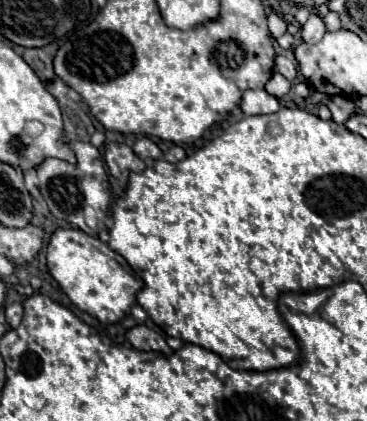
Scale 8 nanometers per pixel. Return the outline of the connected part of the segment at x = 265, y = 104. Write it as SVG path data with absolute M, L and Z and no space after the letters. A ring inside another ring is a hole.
M246 90L242 96L244 114L272 114L280 108L278 100L270 94L262 94L262 90Z

